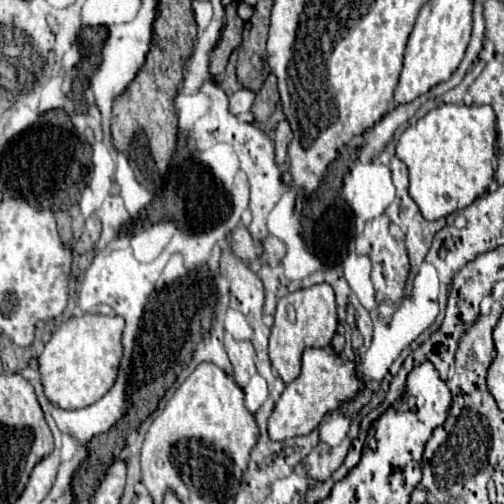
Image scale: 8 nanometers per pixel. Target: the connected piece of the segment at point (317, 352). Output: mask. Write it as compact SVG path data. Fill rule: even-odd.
M306 348L302 354L300 376L290 384L286 384L268 418L270 440L286 440L310 434L320 424L324 414L332 412L342 402L354 398L362 388L364 388L362 380L354 376L354 362L342 360L338 354L324 348Z

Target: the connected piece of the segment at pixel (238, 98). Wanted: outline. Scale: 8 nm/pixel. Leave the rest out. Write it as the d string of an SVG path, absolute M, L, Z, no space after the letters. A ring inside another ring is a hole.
M240 88L238 92L234 92L234 94L230 96L230 112L232 112L234 116L240 116L240 114L244 114L244 112L250 110L252 102L254 102L254 94L252 94L250 90Z

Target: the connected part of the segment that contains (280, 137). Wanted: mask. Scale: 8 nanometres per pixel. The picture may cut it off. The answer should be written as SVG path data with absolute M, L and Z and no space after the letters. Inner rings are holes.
M282 120L276 126L276 136L274 136L274 148L276 148L276 164L282 164L288 156L288 144L292 140L292 130L286 120Z

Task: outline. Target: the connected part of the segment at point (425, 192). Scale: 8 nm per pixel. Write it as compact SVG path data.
M442 104L440 108L424 114L416 124L410 124L398 140L396 156L406 164L410 174L410 198L420 208L426 220L438 220L456 210L464 210L478 196L482 196L490 182L494 180L494 160L496 160L496 116L490 106L466 106L466 104Z

